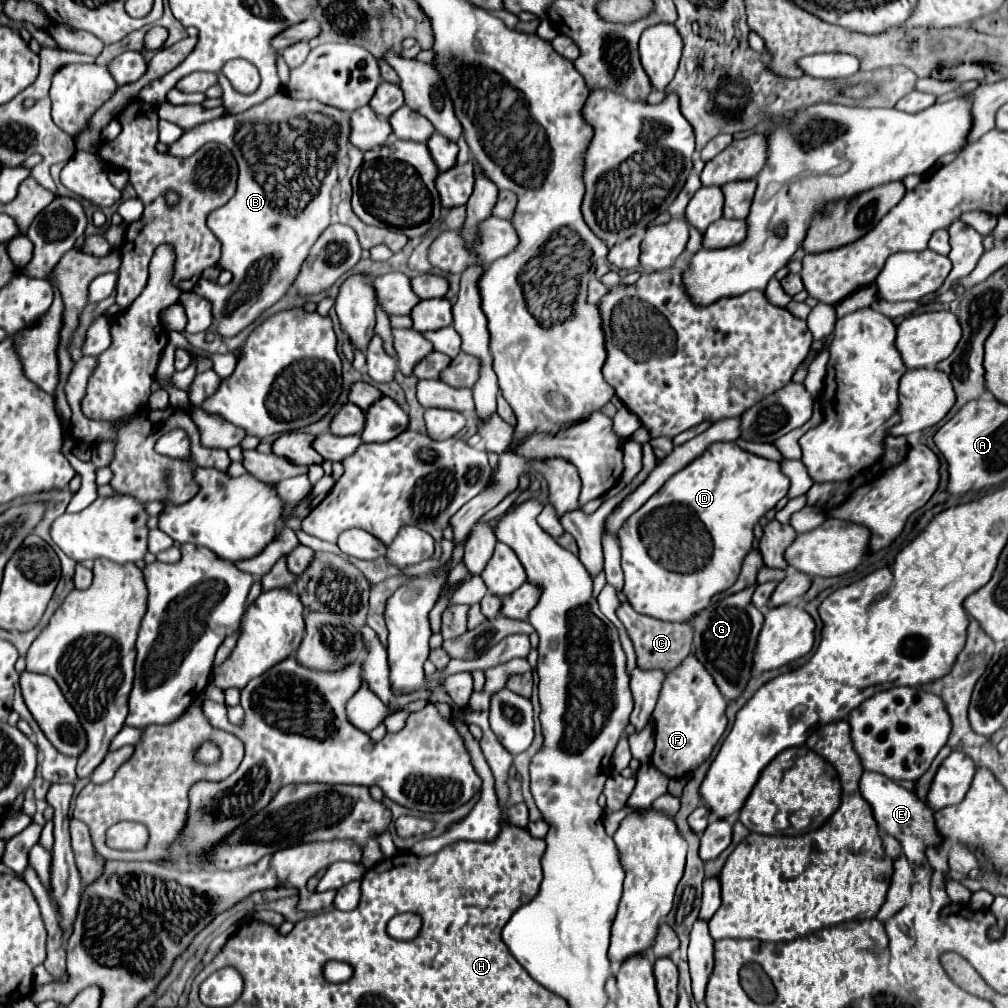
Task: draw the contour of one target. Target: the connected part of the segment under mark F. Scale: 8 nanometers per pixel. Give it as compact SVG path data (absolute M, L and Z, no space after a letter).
M695 655L683 659L679 667L675 667L663 679L663 689L659 693L657 707L653 711L655 717L655 751L651 755L653 765L665 773L667 777L683 777L697 769L713 751L719 737L727 727L725 717L727 701L719 693L713 677L703 669L703 663L697 661Z

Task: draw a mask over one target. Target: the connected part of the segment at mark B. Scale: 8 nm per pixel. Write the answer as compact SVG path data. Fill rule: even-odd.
M277 93L243 113L223 115L189 129L177 143L169 145L167 155L191 157L205 143L225 145L239 165L235 195L207 217L207 227L223 245L221 267L229 269L233 273L233 279L227 285L219 285L216 281L201 278L195 285L194 292L211 301L215 331L221 337L235 337L287 293L305 257L309 255L311 245L329 225L331 189L339 179L337 167L347 159L349 149L349 119L343 111L319 101L295 101L291 97L285 97L283 93ZM315 115L317 119L321 117L321 125L311 125L311 119ZM255 153L261 153L261 161L255 159ZM255 171L263 171L263 175L255 177Z

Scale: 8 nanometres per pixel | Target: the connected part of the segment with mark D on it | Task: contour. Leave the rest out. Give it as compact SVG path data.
M717 441L715 445L709 445L705 449L703 455L699 455L695 461L691 461L691 465L687 465L685 469L681 469L679 473L675 473L675 477L671 477L663 489L659 489L659 493L655 493L639 511L635 511L627 521L625 525L621 527L619 531L619 545L621 545L621 567L623 567L623 573L625 573L625 587L623 587L623 593L629 601L629 605L641 613L641 615L647 615L647 617L653 617L653 619L661 619L661 621L691 621L691 617L695 617L695 613L701 613L713 595L717 593L723 593L725 589L729 589L737 577L739 577L739 571L741 571L741 563L745 559L745 555L751 551L753 547L753 529L755 525L771 511L775 509L775 505L787 497L787 491L789 491L789 477L783 475L779 463L775 461L769 461L765 457L759 457L759 455L753 455L753 453L747 453L743 451L737 443L723 443L723 441Z

